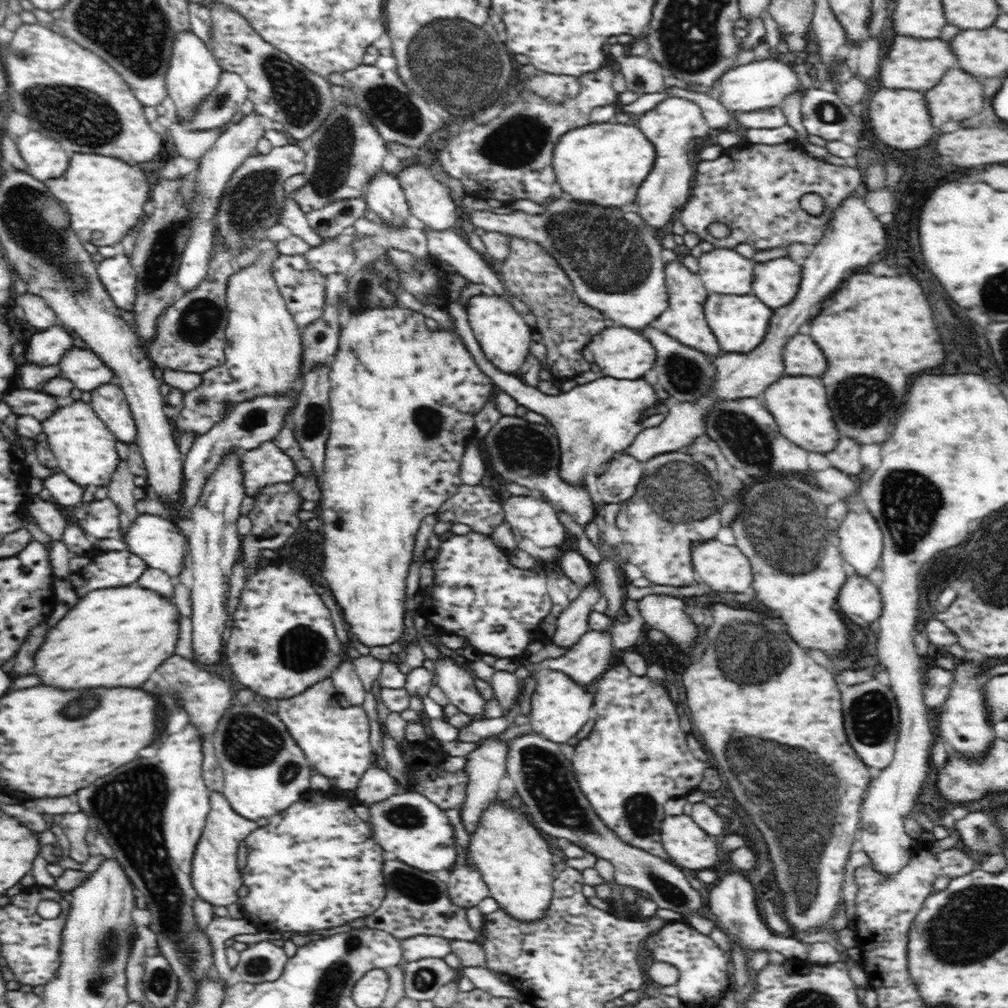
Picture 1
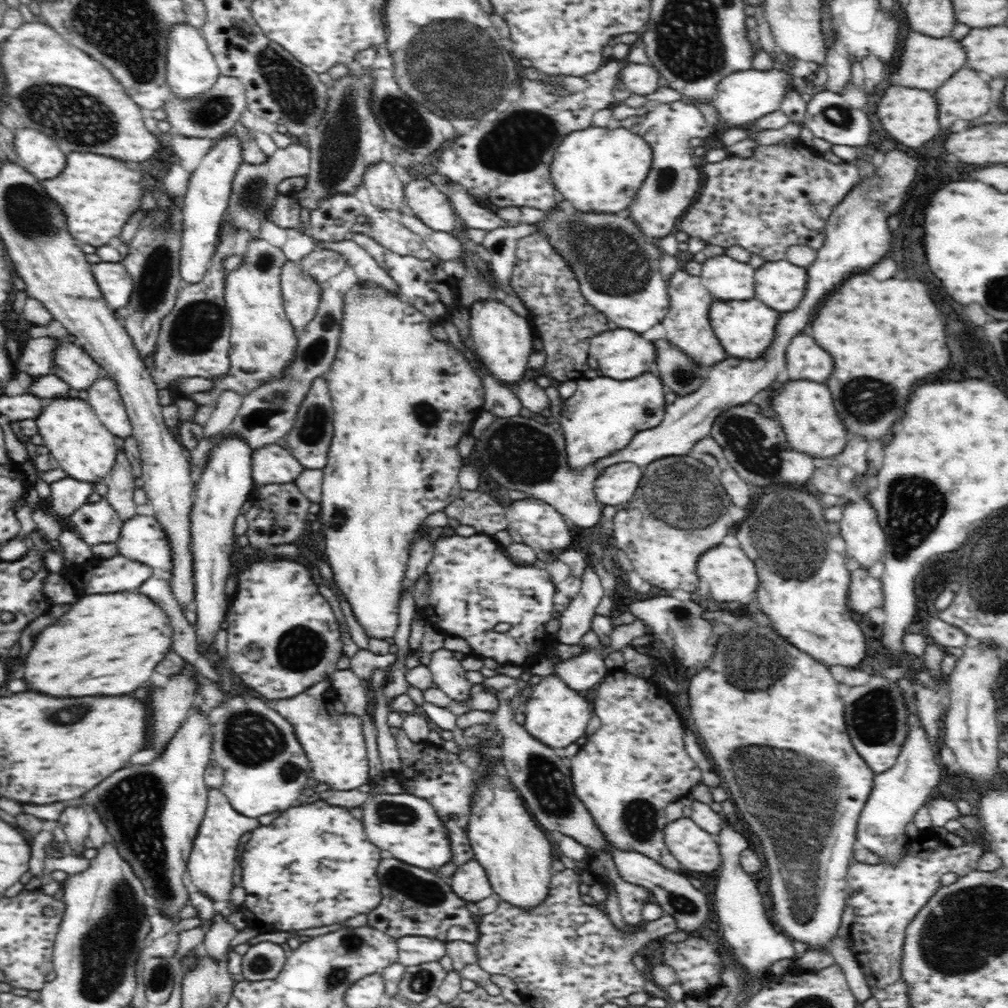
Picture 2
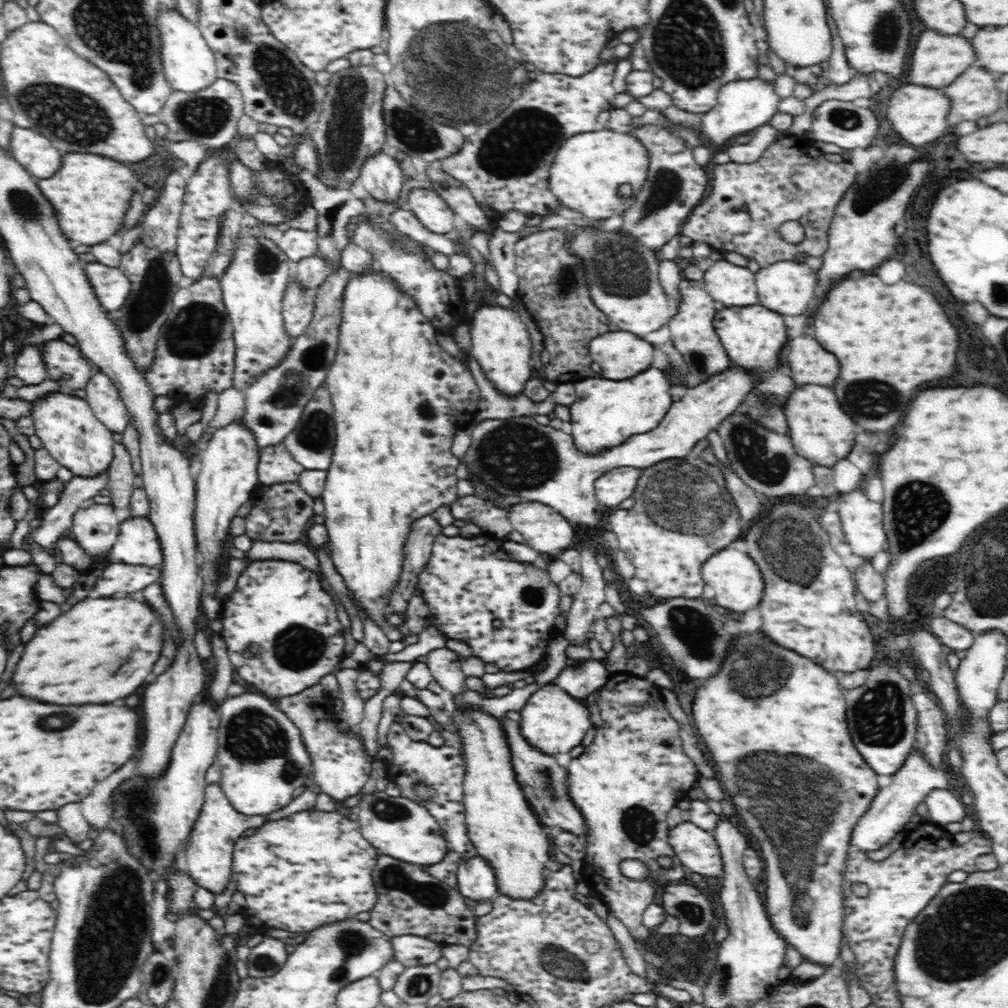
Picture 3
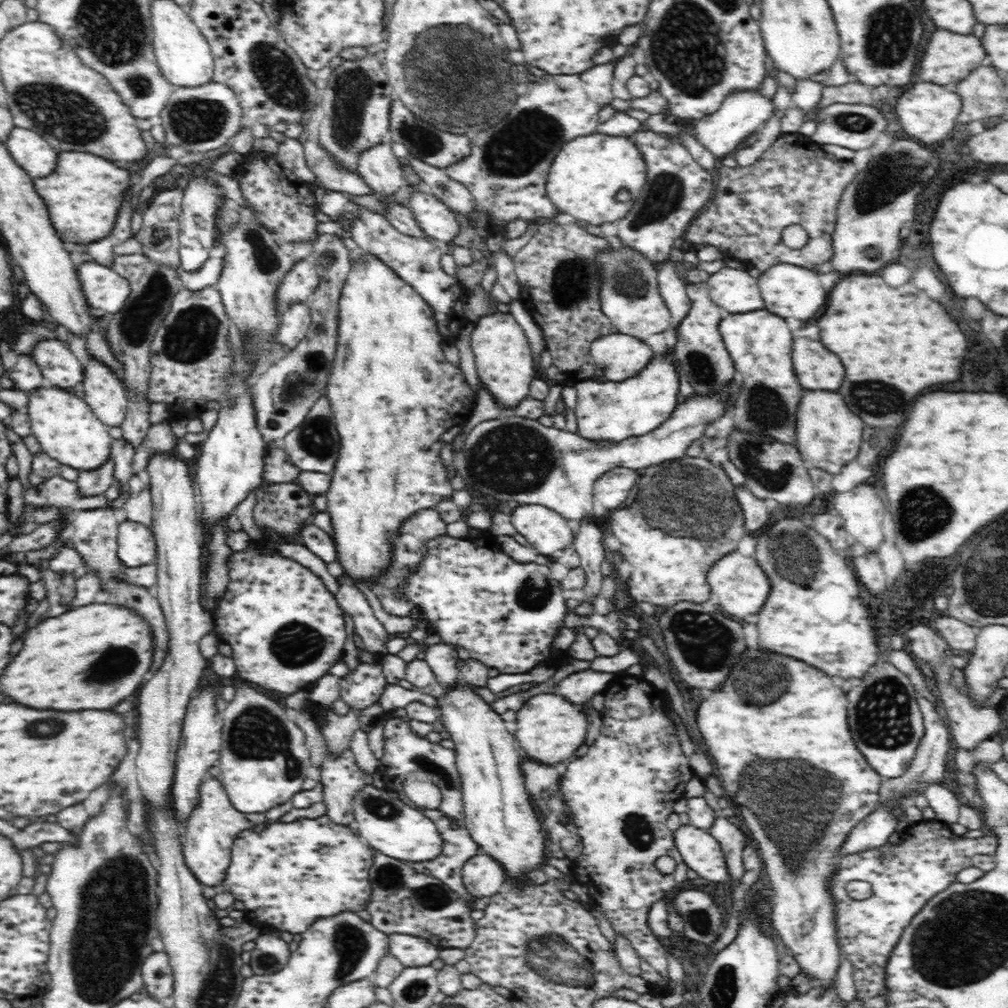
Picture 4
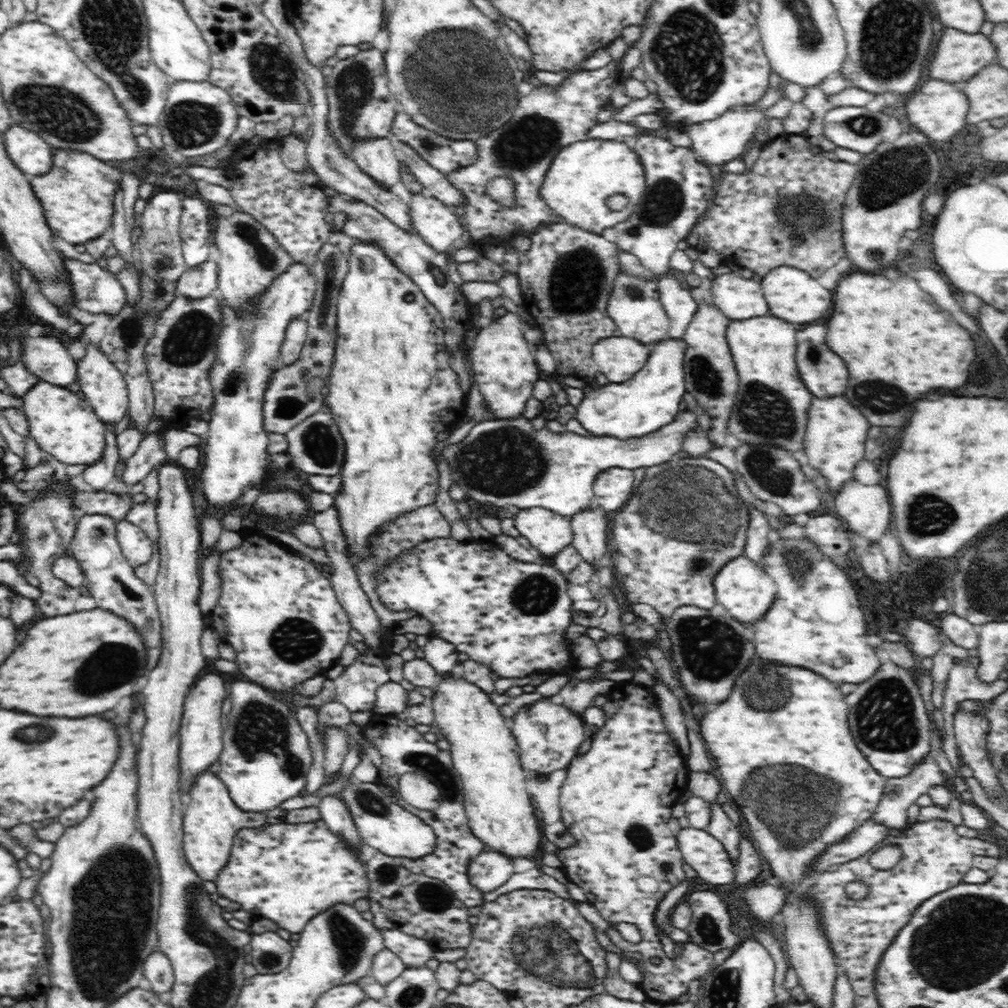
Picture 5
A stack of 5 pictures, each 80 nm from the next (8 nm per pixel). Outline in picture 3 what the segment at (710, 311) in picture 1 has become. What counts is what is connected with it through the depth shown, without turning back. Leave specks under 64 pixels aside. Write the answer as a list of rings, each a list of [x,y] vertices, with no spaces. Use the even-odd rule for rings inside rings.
[[[759,302],[749,307],[723,307],[718,306],[716,318],[713,321],[714,329],[724,345],[731,364],[741,370],[759,371],[761,380],[755,381],[755,388],[747,393],[746,400],[740,411],[747,418],[754,420],[771,431],[786,435],[789,424],[786,423],[785,403],[789,400],[797,384],[789,376],[789,370],[784,362],[787,326],[782,315],[771,311]]]

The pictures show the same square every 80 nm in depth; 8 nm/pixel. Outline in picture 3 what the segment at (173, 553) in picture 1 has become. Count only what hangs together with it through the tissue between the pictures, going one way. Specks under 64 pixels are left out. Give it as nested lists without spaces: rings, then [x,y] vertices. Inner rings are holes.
[[[131,517],[118,523],[117,540],[109,550],[109,560],[100,562],[90,570],[100,571],[114,562],[130,565],[143,565],[158,568],[162,565],[162,547],[159,545],[158,534],[154,524],[148,517]]]

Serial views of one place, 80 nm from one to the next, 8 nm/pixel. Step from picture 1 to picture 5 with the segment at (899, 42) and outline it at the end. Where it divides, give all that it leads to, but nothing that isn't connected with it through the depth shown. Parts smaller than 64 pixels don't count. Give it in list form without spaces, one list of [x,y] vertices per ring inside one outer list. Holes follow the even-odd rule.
[[[946,28],[930,64],[928,76],[934,80],[966,82],[976,72],[991,65],[997,48],[982,34]]]

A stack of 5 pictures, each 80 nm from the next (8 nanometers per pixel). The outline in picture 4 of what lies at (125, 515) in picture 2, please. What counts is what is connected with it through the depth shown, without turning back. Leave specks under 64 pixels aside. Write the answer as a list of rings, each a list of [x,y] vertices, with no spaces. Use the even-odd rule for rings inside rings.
[[[113,439],[111,442],[111,458],[114,461],[114,477],[115,484],[119,489],[119,494],[130,496],[130,487],[128,481],[134,475],[133,458],[135,452],[134,447],[126,441],[126,439]]]

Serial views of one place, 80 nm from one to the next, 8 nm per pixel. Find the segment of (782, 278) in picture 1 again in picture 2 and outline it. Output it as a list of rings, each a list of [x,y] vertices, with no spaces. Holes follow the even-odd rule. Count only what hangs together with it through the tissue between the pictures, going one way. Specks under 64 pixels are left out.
[[[774,260],[755,269],[754,297],[775,311],[790,311],[802,299],[806,268],[789,260]]]

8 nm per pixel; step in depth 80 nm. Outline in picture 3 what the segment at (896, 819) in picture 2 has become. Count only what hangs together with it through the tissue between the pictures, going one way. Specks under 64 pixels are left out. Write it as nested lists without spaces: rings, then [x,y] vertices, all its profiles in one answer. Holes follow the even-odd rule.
[[[916,742],[900,770],[892,776],[882,777],[881,781],[885,782],[880,782],[877,795],[870,803],[869,810],[861,816],[852,831],[851,846],[853,849],[864,852],[874,851],[890,844],[890,841],[912,820],[918,805],[930,801],[933,792],[941,792],[948,786],[946,772],[941,768],[931,766],[931,763],[919,754]]]

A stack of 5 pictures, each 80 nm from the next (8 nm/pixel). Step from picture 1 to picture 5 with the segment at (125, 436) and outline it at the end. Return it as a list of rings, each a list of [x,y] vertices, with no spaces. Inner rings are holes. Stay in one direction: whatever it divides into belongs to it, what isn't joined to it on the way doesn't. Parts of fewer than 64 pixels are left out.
[[[88,345],[85,356],[77,361],[77,367],[77,382],[81,386],[80,390],[84,393],[85,401],[90,403],[90,407],[94,409],[104,424],[114,425],[120,422],[127,414],[129,400],[125,377],[113,365],[113,361],[99,347]]]

